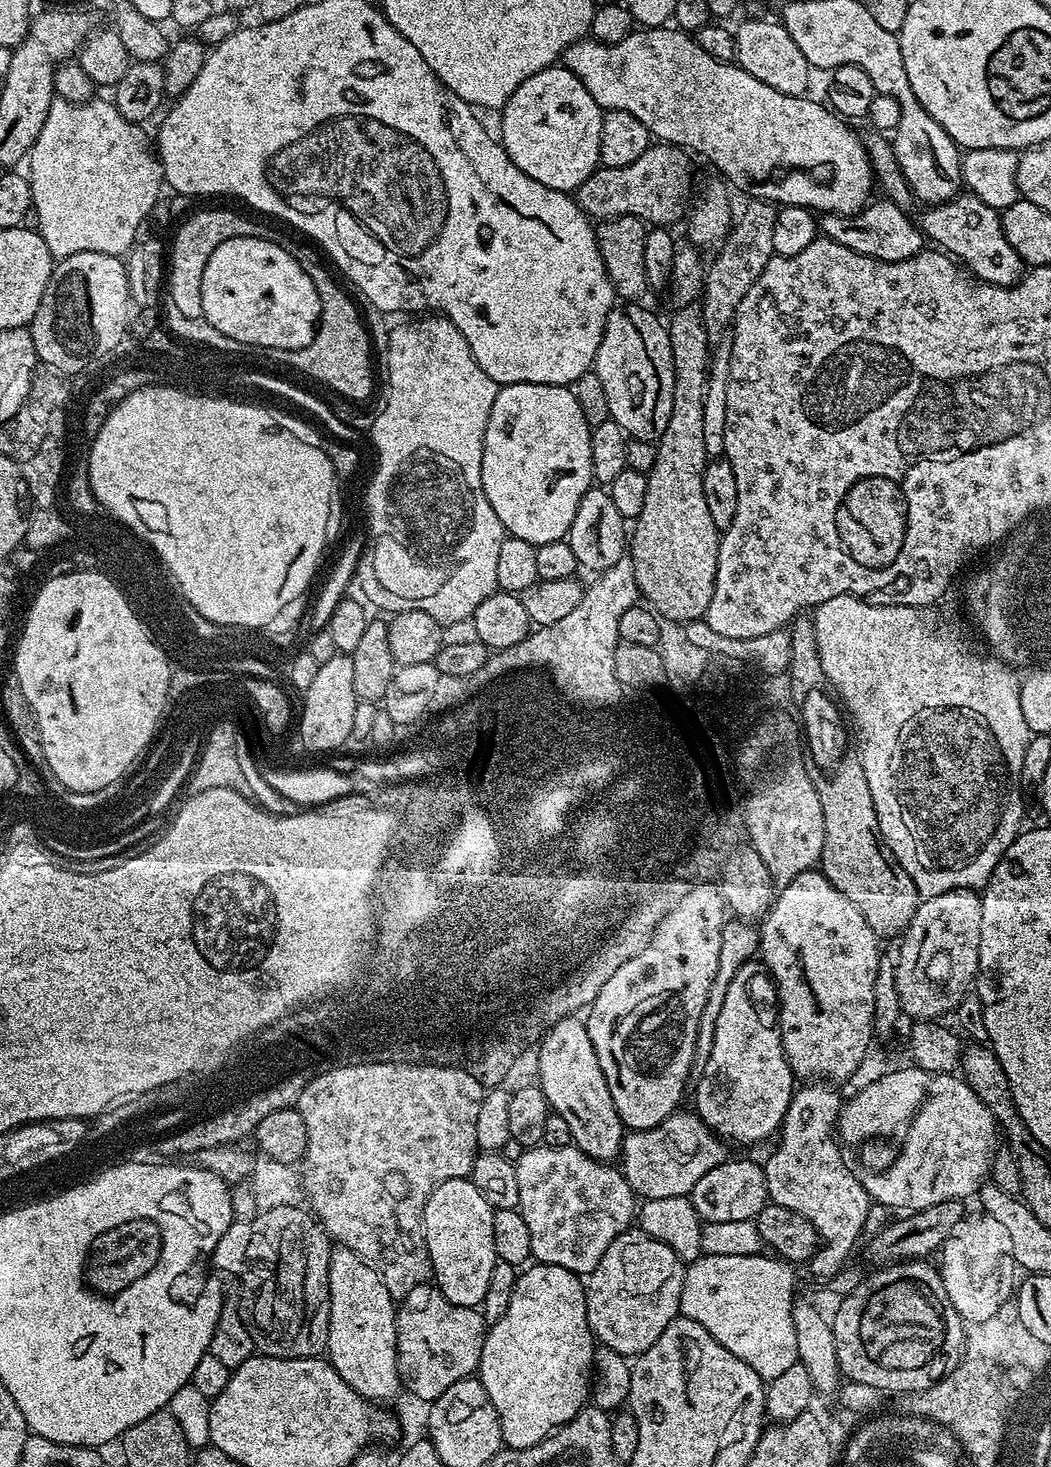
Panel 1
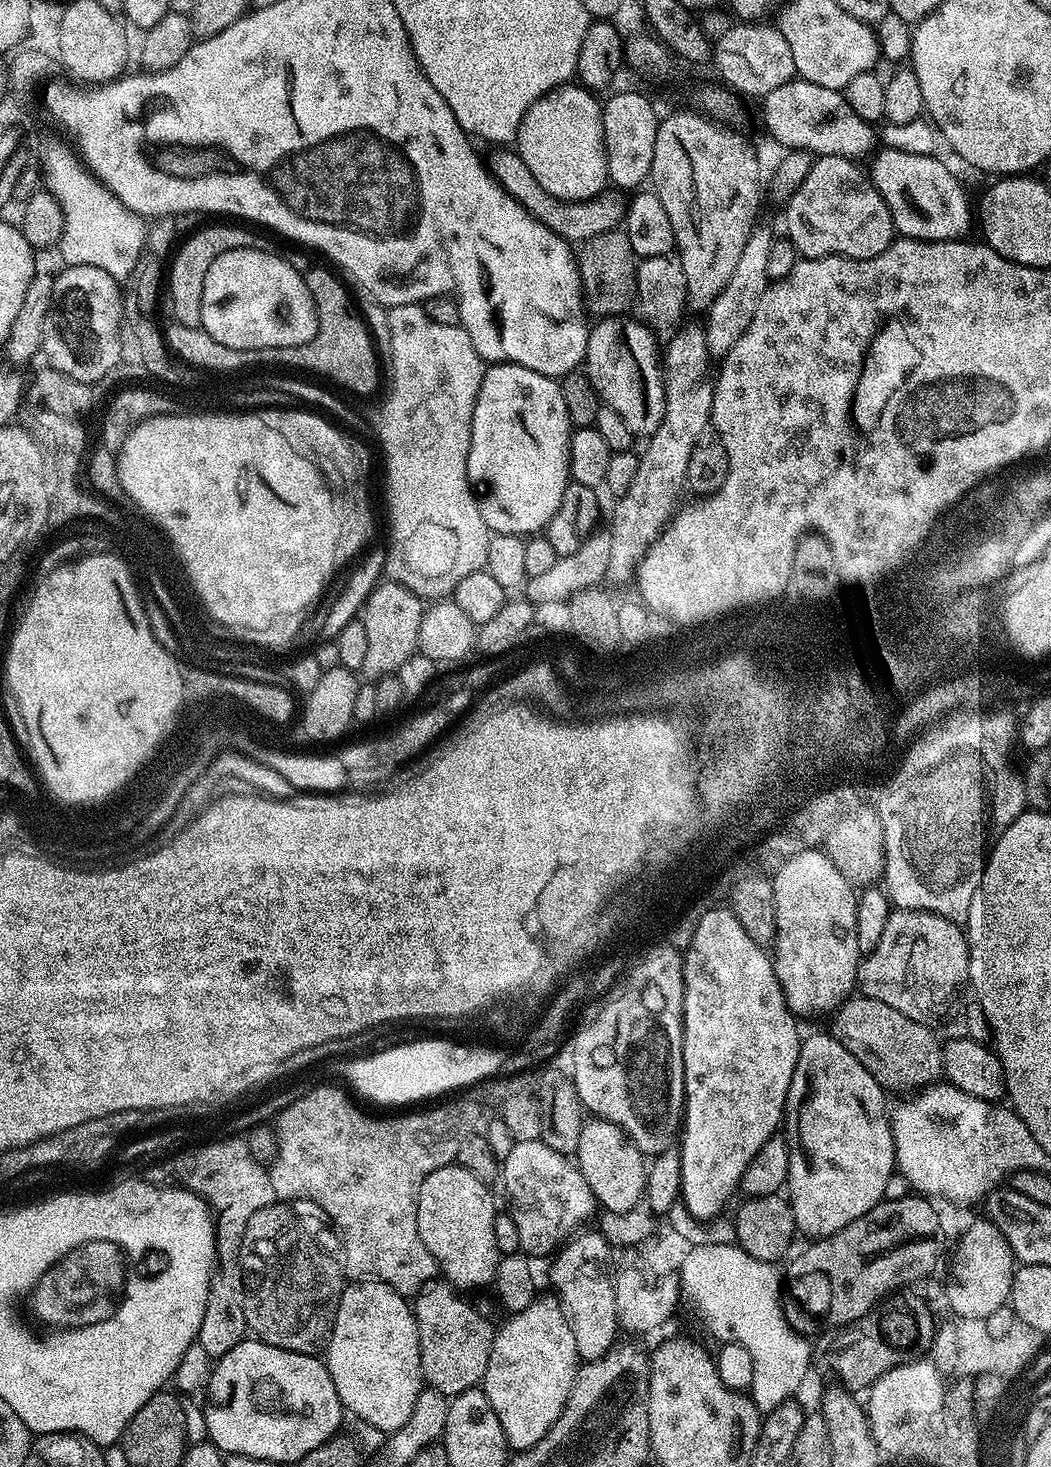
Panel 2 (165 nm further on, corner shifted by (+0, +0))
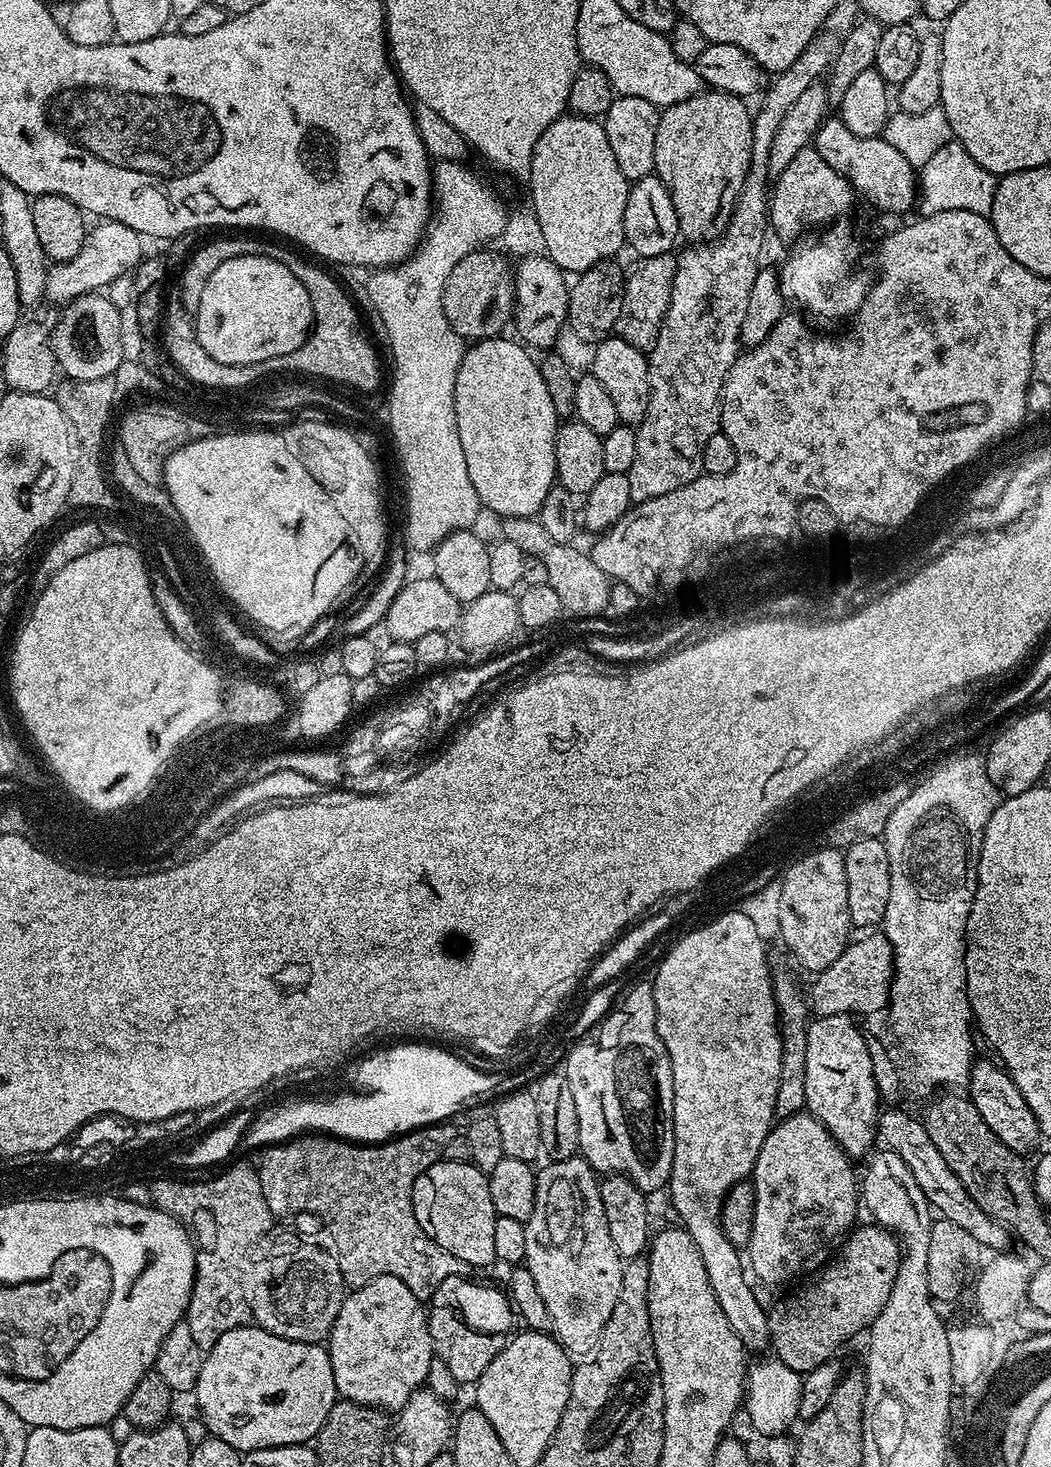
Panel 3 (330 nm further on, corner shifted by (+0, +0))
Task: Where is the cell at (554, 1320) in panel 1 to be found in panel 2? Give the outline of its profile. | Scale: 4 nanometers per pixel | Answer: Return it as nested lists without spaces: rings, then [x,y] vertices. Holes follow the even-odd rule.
[[[537,1295],[536,1300],[526,1306],[526,1310],[511,1313],[507,1317],[508,1321],[496,1328],[490,1362],[482,1381],[486,1398],[490,1406],[494,1406],[494,1414],[498,1414],[498,1422],[502,1422],[502,1430],[512,1450],[533,1448],[551,1430],[568,1405],[568,1395],[576,1377],[578,1357],[574,1346],[574,1330],[570,1330],[570,1322],[566,1322],[566,1314],[555,1295],[547,1295]]]

